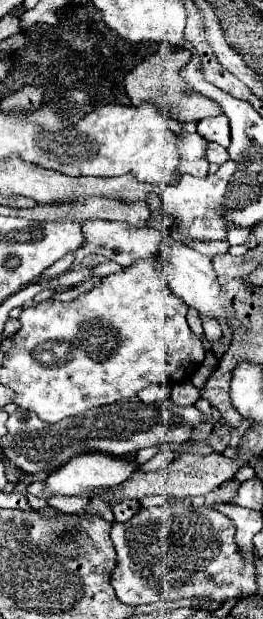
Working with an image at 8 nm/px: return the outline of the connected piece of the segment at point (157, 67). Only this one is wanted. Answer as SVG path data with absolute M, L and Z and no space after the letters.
M165 43L160 44L158 50L149 55L143 63L139 63L127 77L125 77L125 91L131 99L131 103L137 107L137 105L143 105L143 103L155 103L159 113L169 117L169 119L175 119L179 123L191 123L191 121L201 121L205 117L211 117L211 115L221 115L221 107L207 99L205 95L193 91L181 77L181 69L191 61L191 53L187 49L181 49L181 51L171 51L169 46Z

